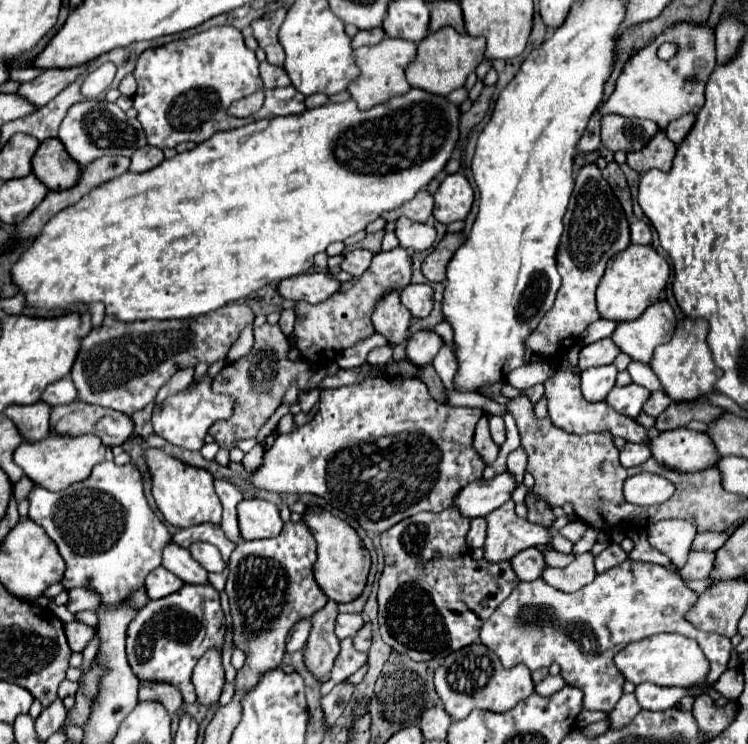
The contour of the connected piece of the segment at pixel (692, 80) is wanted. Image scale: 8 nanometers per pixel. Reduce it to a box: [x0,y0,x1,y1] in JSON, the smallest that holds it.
[578,23,716,153]

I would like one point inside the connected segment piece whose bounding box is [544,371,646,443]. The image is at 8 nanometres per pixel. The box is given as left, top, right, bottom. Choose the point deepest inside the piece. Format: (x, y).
(568, 409)

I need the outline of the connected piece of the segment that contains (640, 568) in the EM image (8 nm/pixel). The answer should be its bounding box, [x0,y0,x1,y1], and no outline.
[480,559,732,711]

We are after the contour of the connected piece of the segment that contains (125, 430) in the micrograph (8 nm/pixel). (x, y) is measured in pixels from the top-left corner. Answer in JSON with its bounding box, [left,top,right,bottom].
[50,401,134,445]

